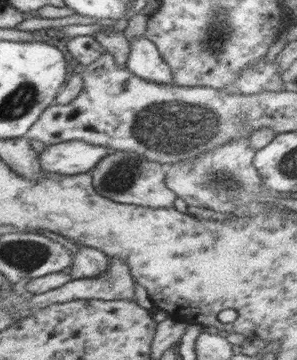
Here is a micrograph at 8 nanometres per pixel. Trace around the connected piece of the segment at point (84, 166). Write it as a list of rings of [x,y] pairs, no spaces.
[[[69,140],[46,146],[38,159],[43,171],[71,176],[92,171],[112,151],[115,150],[82,140]]]

